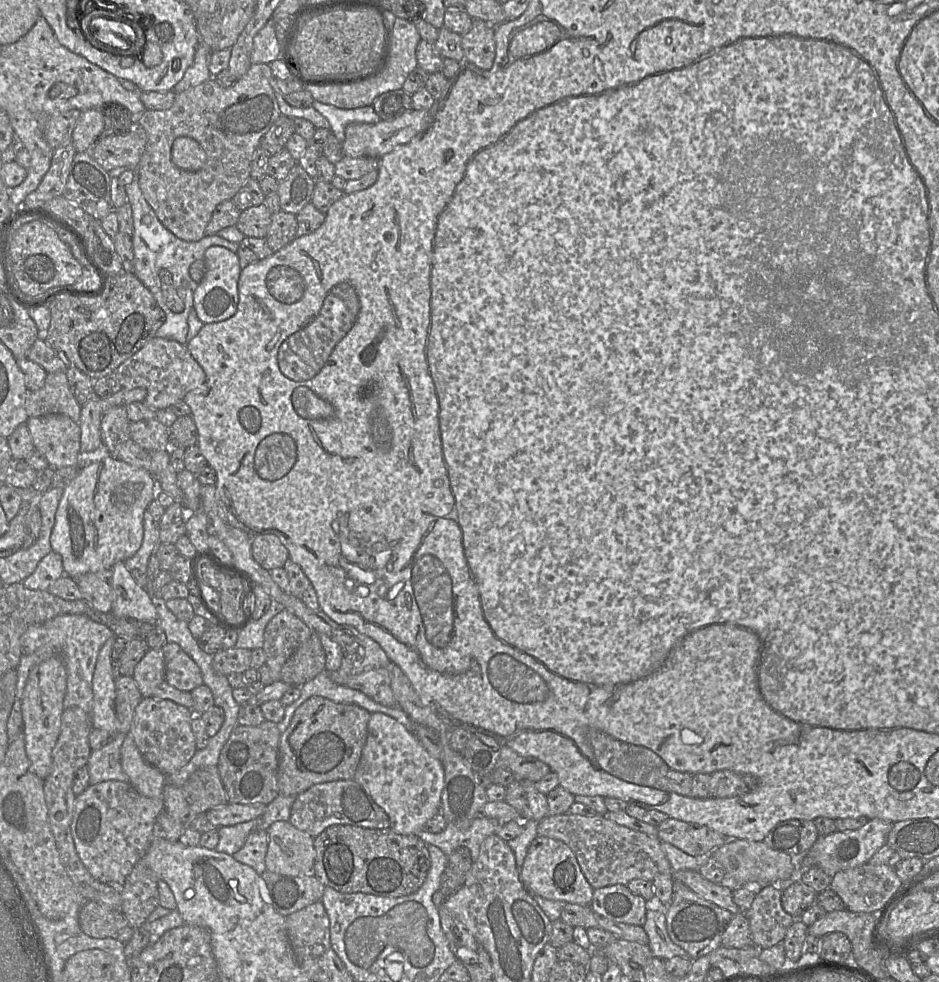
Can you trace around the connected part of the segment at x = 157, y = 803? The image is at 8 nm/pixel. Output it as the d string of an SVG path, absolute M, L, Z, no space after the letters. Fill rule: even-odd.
M118 780L89 785L84 792L76 796L71 831L76 851L89 873L100 882L112 886L123 885L127 875L145 854L153 838L155 820L163 810L162 797L143 796L130 783Z

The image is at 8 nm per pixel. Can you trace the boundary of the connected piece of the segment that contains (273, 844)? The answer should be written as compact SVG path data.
M276 821L267 829L266 869L286 876L313 874L315 861L314 837L294 827L289 821Z

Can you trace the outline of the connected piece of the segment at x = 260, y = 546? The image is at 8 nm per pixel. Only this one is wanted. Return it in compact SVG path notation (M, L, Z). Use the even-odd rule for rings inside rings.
M259 534L252 537L252 556L264 569L283 568L289 552L277 535Z

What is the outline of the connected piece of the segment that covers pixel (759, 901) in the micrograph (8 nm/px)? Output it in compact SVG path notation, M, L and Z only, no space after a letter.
M768 885L756 889L756 896L745 913L752 934L753 946L758 950L783 942L795 918L782 907L781 887Z

